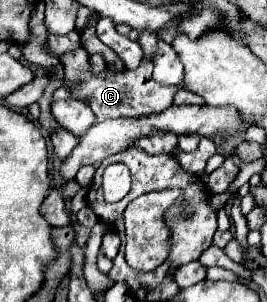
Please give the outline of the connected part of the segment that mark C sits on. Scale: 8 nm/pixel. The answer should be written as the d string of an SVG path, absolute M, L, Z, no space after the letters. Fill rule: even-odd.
M78 48L76 52L68 52L66 56L60 58L64 66L64 72L66 80L66 88L70 90L70 94L76 98L76 100L88 100L88 104L94 115L96 116L96 122L102 122L107 119L114 119L119 117L134 117L152 114L152 112L162 112L166 108L172 106L172 98L174 98L174 92L182 88L182 84L176 84L176 86L162 86L158 84L154 78L152 78L152 62L146 62L142 60L142 64L136 68L136 70L124 70L124 72L100 72L98 76L94 76L92 68L89 64L89 54L84 48Z

